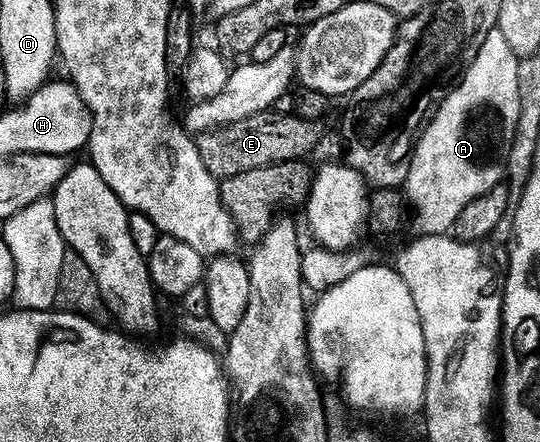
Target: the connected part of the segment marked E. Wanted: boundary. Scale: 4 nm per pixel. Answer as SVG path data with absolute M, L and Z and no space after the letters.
M274 110L265 111L261 115L254 115L245 121L237 121L228 127L218 127L215 131L206 131L204 135L198 136L199 152L201 161L205 161L205 169L217 180L229 177L241 177L241 173L253 173L253 169L265 169L276 167L278 163L294 163L306 160L307 154L315 147L319 139L319 127L313 123L306 123L301 118L291 115L275 115Z

